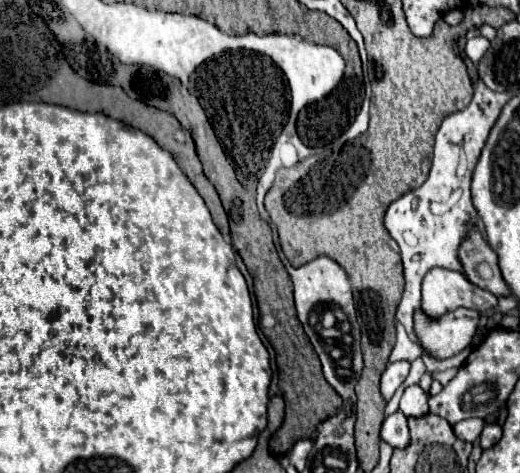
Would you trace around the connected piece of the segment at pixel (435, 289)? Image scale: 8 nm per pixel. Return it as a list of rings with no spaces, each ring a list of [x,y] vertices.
[[[434,268],[426,274],[422,282],[422,312],[428,318],[440,318],[444,312],[452,312],[456,308],[472,308],[478,312],[486,312],[498,304],[498,298],[490,294],[488,290],[482,290],[474,286],[462,272],[446,270],[446,268]]]

